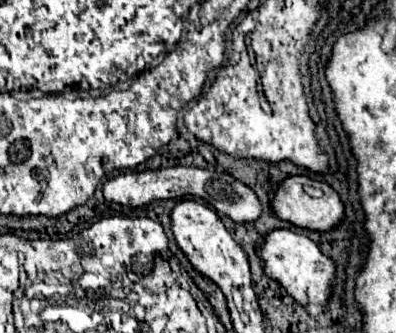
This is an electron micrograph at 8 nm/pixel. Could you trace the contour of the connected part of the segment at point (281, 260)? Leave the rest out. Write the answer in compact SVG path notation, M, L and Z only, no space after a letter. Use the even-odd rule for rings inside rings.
M284 228L272 230L268 232L266 240L256 248L256 254L260 256L266 274L270 274L270 278L284 286L296 302L300 302L302 306L312 302L318 306L326 306L330 284L334 280L334 262L328 256L324 256L310 238Z

